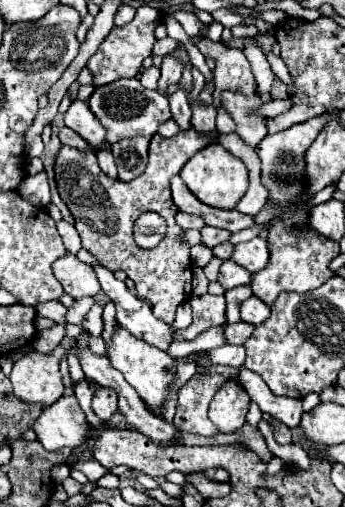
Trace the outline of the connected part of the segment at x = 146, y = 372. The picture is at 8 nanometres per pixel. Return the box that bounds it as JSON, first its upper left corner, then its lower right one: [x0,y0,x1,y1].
[107,326,177,414]

